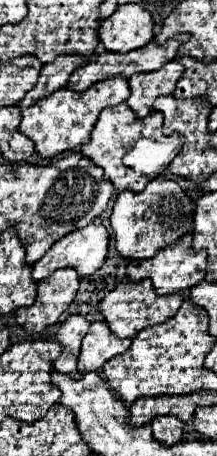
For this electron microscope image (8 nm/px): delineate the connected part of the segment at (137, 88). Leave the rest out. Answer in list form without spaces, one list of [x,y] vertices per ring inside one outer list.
[[[174,60],[162,66],[162,70],[156,70],[154,74],[134,74],[134,78],[128,80],[130,84],[130,98],[126,104],[132,108],[136,118],[144,118],[152,110],[152,102],[158,96],[170,96],[176,88],[176,82],[184,74],[184,66]]]

